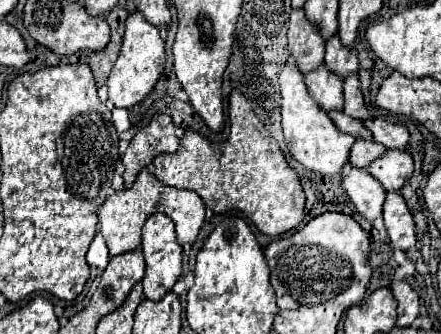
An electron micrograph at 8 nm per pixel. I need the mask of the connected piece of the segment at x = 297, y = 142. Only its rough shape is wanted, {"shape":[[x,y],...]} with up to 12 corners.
{"shape":[[291,60],[279,72],[293,158],[341,174],[355,138],[317,106]]}

